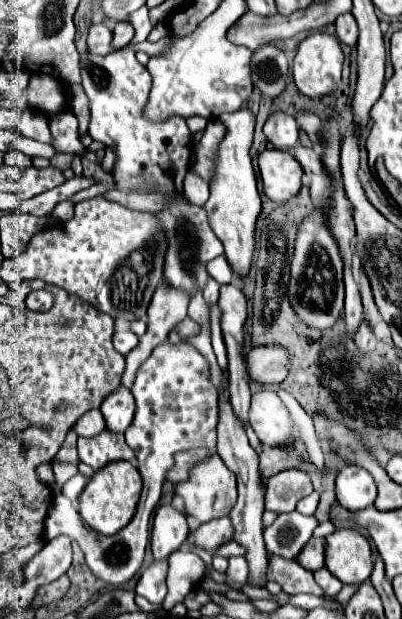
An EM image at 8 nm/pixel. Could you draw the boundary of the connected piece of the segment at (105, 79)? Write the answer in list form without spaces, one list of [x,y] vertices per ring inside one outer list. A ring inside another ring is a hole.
[[[130,45],[124,49],[118,49],[110,55],[84,53],[80,59],[82,59],[82,87],[88,95],[90,113],[92,113],[88,133],[94,141],[100,141],[104,147],[110,147],[116,153],[116,163],[114,163],[112,175],[114,175],[114,183],[116,183],[118,191],[140,193],[140,187],[154,185],[154,191],[150,191],[150,193],[156,193],[166,201],[166,207],[162,211],[152,213],[158,219],[162,233],[166,237],[166,243],[168,243],[162,283],[184,291],[188,297],[194,297],[196,291],[202,291],[206,287],[206,281],[210,277],[206,271],[208,261],[222,255],[224,249],[222,249],[222,241],[218,241],[218,237],[214,237],[214,231],[210,229],[206,209],[202,205],[194,205],[186,199],[184,189],[182,189],[182,173],[178,175],[178,155],[180,155],[182,147],[192,145],[192,133],[190,133],[186,121],[180,117],[172,117],[170,121],[158,123],[158,125],[150,123],[142,117],[142,105],[148,99],[148,93],[152,87],[152,77],[148,73],[148,69],[136,61],[136,51]]]

